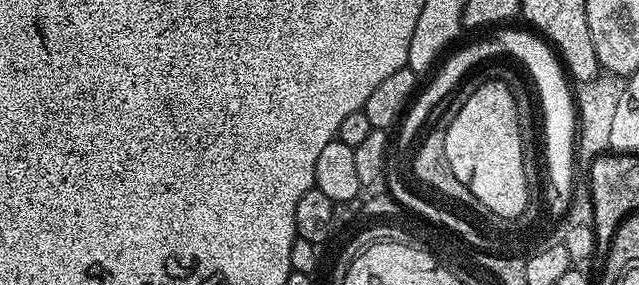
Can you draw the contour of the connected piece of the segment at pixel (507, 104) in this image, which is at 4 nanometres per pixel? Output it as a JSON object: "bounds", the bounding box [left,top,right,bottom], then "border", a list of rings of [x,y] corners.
{"bounds":[444,79,528,222],"border":[[[484,79],[467,96],[459,113],[444,131],[445,157],[449,158],[453,173],[467,186],[476,201],[486,201],[506,222],[522,217],[528,200],[526,175],[522,169],[522,142],[518,133],[519,114],[513,94],[500,79]]]}

